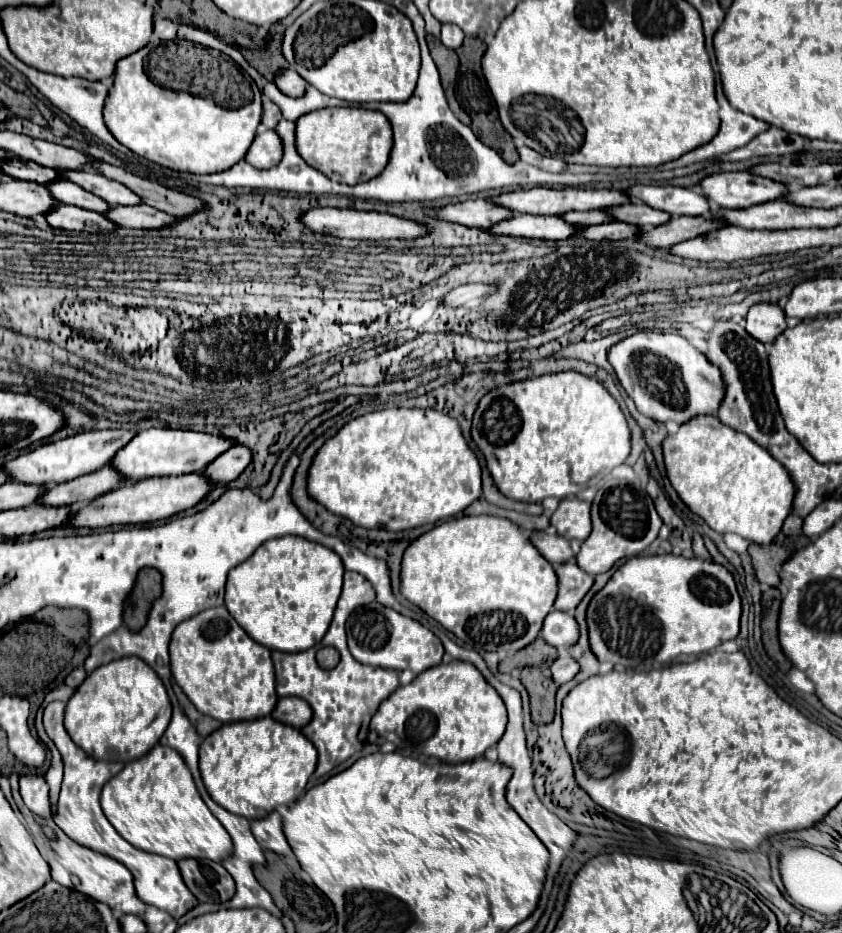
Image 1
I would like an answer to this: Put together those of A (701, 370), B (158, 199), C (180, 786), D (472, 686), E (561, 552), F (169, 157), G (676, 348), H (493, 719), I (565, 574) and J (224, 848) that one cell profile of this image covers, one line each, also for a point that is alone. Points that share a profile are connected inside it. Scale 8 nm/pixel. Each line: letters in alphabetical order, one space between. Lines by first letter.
A G
B
C J
D H
E
F
I

